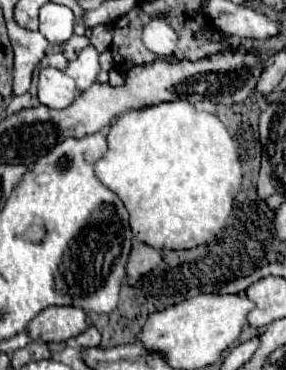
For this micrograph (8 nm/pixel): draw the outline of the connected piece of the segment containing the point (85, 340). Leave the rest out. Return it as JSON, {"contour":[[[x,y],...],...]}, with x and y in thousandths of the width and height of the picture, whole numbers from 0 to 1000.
{"contour":[[[308,881],[301,897],[287,897],[273,914],[266,914],[273,935],[287,941],[329,941],[329,935],[350,935],[350,897],[329,886],[329,881]]]}

